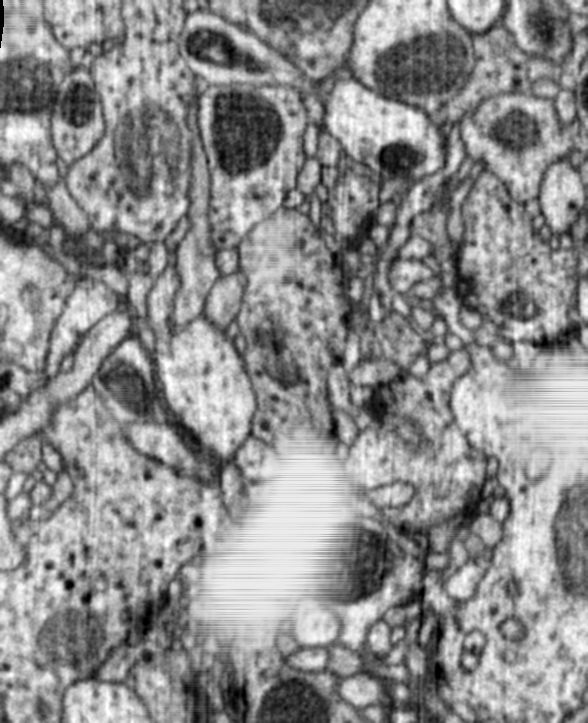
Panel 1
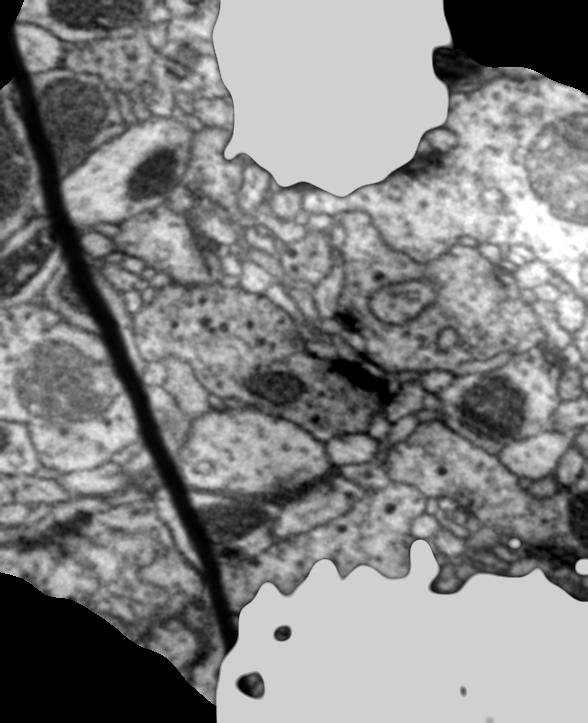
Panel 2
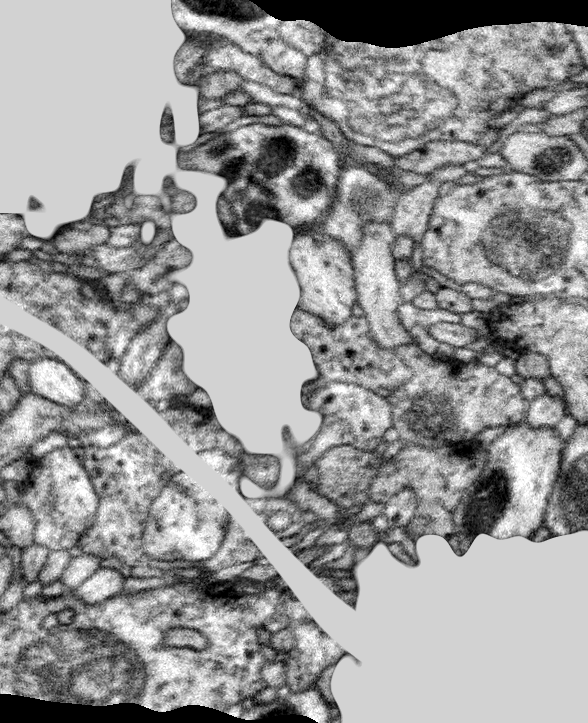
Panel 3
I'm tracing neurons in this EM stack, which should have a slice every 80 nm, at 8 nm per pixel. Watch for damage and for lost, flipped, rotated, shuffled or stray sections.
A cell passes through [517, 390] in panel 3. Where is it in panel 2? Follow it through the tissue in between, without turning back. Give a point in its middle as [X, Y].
[165, 238]

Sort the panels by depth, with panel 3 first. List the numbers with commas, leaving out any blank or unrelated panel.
3, 2, 1

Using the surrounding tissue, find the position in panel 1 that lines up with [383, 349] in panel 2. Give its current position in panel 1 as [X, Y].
[367, 446]

